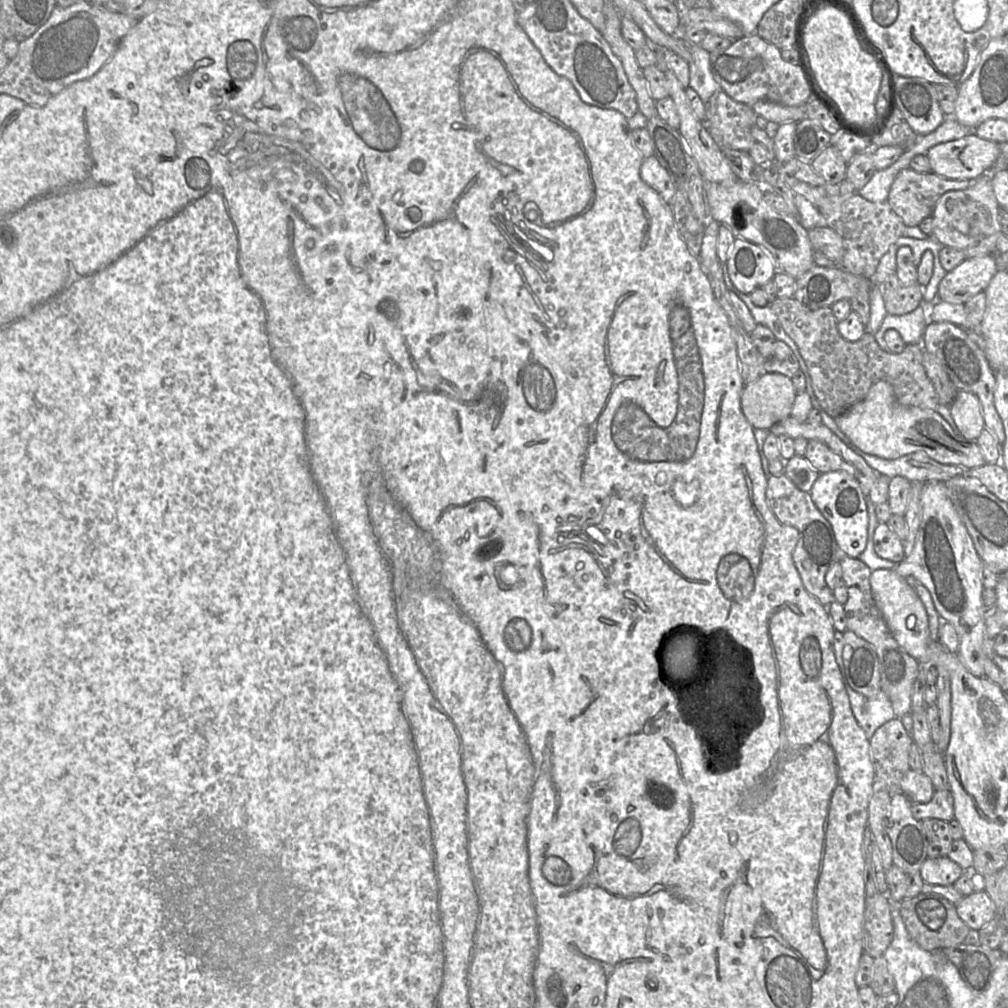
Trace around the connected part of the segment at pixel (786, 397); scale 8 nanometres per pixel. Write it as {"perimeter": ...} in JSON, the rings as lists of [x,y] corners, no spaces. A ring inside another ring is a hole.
{"perimeter":[[[769,372],[745,385],[741,394],[741,409],[754,429],[769,430],[791,416],[796,395],[790,377]]]}

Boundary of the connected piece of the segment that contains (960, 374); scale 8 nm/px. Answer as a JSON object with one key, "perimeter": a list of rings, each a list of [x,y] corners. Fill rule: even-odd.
{"perimeter":[[[931,322],[925,328],[921,343],[925,352],[936,357],[958,392],[970,392],[979,398],[985,421],[984,429],[994,434],[1001,447],[1005,441],[1005,431],[994,406],[995,371],[990,366],[983,350],[970,338],[969,331],[953,323]]]}

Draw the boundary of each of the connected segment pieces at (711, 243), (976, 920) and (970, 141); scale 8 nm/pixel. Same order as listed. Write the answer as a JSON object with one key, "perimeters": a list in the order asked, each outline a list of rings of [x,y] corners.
{"perimeters":[[[[709,220],[702,247],[698,259],[704,273],[709,277],[713,290],[717,297],[719,292],[725,291],[722,274],[724,275],[724,265],[717,261],[717,244],[720,224],[714,220]]],[[[984,891],[964,896],[955,905],[958,916],[971,930],[979,931],[998,915],[994,902]]],[[[973,132],[966,137],[938,144],[926,152],[930,162],[930,172],[952,180],[975,181],[986,173],[1000,154],[1000,144],[979,138]]]]}

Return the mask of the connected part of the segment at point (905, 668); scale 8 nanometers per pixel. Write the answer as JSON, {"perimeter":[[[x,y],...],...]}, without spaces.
{"perimeter":[[[845,557],[841,562],[842,580],[849,588],[848,599],[843,605],[847,617],[847,630],[873,645],[881,669],[881,690],[892,702],[895,718],[911,713],[912,693],[920,671],[920,663],[909,655],[895,640],[873,599],[870,577],[872,570],[859,558]]]}

